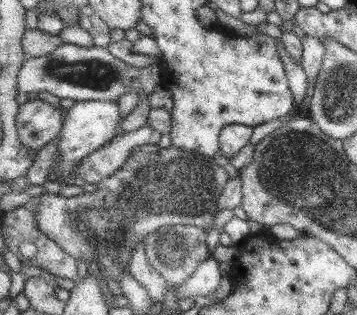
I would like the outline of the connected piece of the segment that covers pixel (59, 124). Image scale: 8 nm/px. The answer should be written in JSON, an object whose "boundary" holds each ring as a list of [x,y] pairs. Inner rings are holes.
{"boundary":[[[38,98],[20,105],[16,120],[22,143],[37,151],[53,142],[64,127],[61,108]]]}

